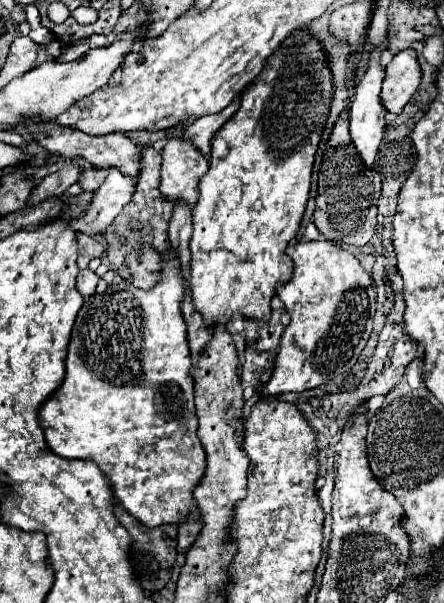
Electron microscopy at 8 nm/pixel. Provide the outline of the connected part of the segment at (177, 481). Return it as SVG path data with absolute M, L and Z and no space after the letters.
M172 247L162 251L160 263L160 281L152 289L144 291L128 285L118 291L110 287L84 301L68 345L66 377L42 403L38 415L48 447L66 459L94 461L110 481L114 497L146 527L178 523L186 513L194 511L196 501L192 499L192 489L206 469L206 453L196 435L198 417L194 409L194 379L190 375L192 359L186 345L186 321L180 309L180 301L184 299L182 267Z

